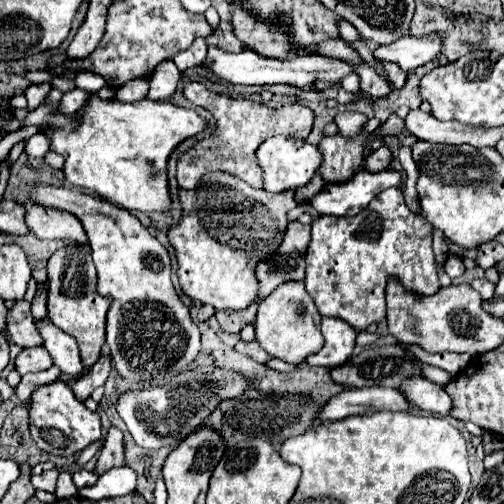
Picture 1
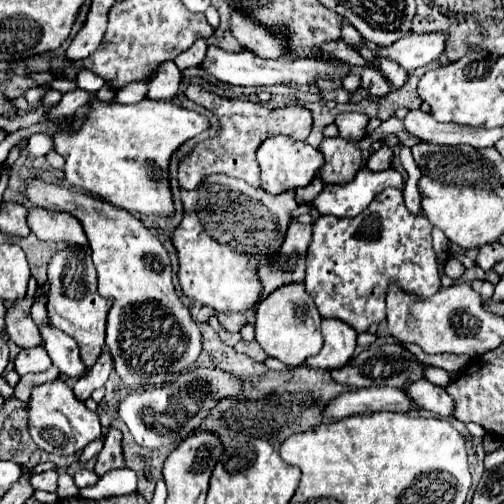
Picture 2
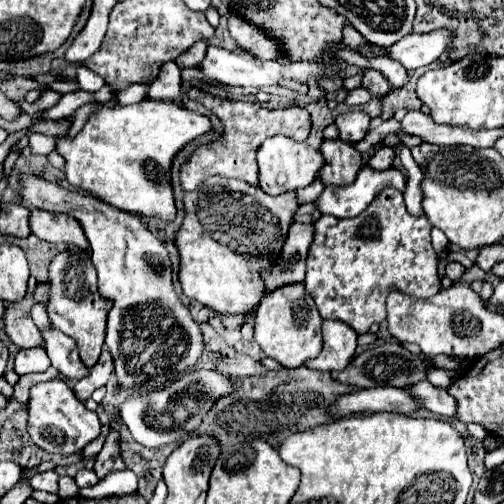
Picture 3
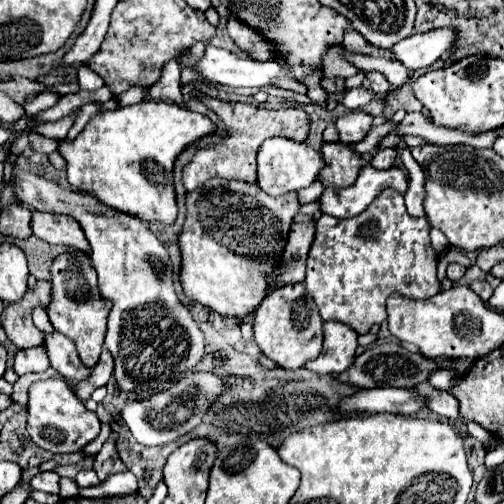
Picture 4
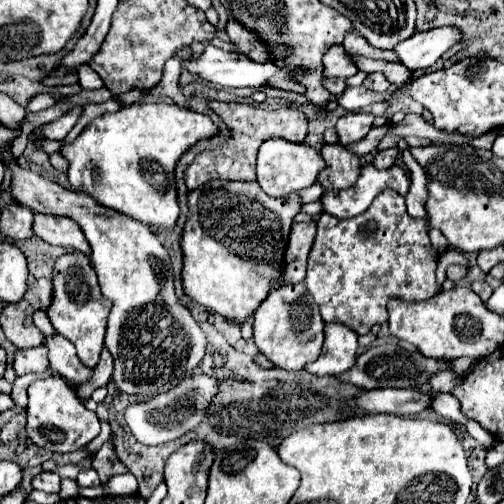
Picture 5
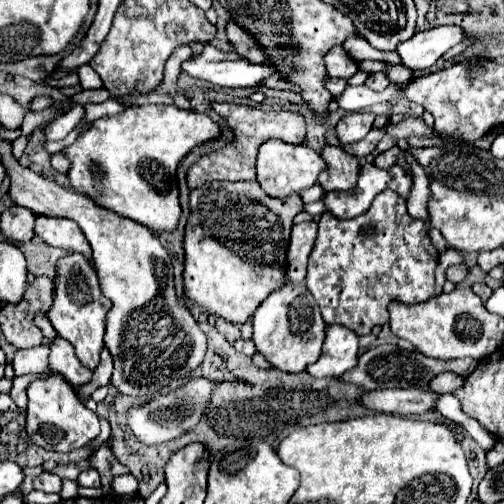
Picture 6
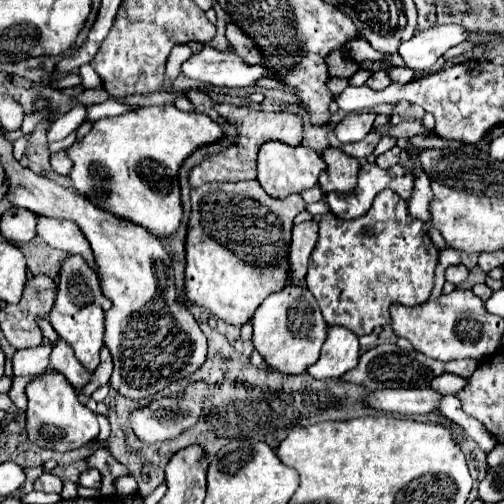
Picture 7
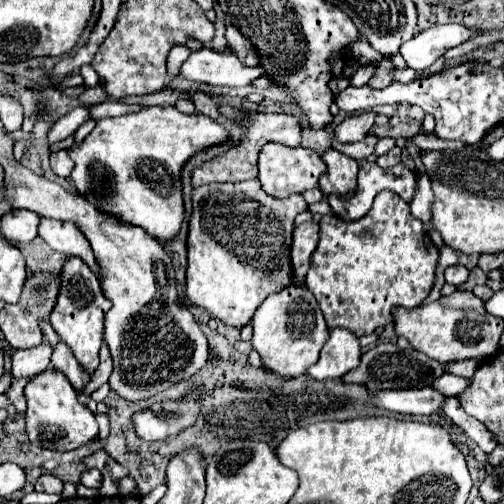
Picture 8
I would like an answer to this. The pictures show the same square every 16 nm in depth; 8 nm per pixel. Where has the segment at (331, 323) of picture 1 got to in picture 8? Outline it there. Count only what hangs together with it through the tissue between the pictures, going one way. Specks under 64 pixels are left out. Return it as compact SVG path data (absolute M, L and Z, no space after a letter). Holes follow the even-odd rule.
M330 328L330 336L320 352L320 360L308 368L316 380L342 378L348 370L360 364L360 346L356 334L346 328Z

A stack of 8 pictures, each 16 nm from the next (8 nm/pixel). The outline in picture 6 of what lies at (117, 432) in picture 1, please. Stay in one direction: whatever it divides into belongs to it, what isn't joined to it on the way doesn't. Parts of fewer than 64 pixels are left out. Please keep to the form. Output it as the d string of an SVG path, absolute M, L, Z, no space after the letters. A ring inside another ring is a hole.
M108 442L90 456L90 464L92 464L92 468L98 470L104 488L108 488L108 480L112 480L112 476L120 476L120 474L128 472L128 468L124 464L120 464L116 456L112 456Z

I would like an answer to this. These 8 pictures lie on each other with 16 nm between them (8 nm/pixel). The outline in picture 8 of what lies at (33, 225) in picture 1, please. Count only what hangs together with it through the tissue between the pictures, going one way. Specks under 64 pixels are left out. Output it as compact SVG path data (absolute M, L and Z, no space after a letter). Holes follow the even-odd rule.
M40 218L38 224L38 236L52 246L58 252L64 252L66 256L80 256L86 260L86 264L96 270L98 274L98 264L94 262L94 252L86 240L86 236L80 232L80 228L72 222L62 222L62 220L48 220Z

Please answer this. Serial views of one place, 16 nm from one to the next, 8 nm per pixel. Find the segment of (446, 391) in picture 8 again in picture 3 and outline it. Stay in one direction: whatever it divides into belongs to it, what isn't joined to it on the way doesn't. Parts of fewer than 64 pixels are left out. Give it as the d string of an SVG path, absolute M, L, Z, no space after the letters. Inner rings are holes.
M432 368L432 372L426 372L428 374L428 380L434 384L434 386L440 386L440 388L448 388L452 382L454 382L454 378L456 378L456 374L454 372L448 372L448 370L442 370L442 368Z

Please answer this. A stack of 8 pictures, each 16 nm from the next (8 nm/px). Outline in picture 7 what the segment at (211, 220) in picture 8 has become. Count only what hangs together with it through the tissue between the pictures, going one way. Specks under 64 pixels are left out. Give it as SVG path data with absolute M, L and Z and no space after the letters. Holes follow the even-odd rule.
M256 180L212 182L190 194L192 212L186 228L186 298L228 324L246 324L260 302L288 284L288 248L292 220L304 210L300 194L284 200L268 196Z

